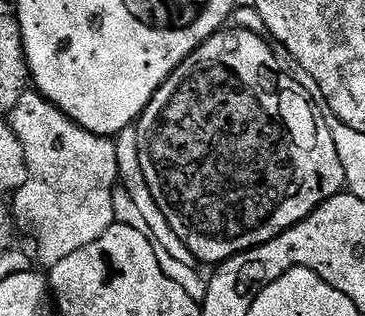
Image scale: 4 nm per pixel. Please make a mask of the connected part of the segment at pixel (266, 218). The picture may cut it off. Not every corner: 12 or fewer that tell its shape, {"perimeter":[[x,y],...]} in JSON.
{"perimeter":[[263,36],[204,40],[138,116],[140,167],[197,262],[347,186]]}

